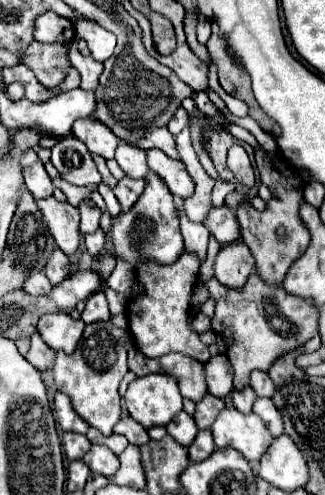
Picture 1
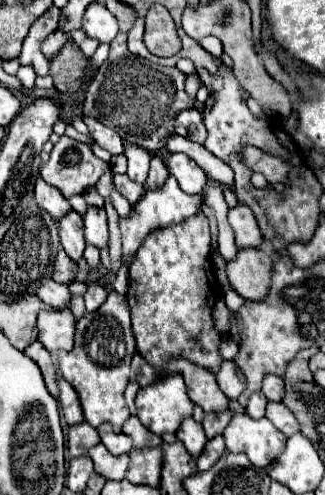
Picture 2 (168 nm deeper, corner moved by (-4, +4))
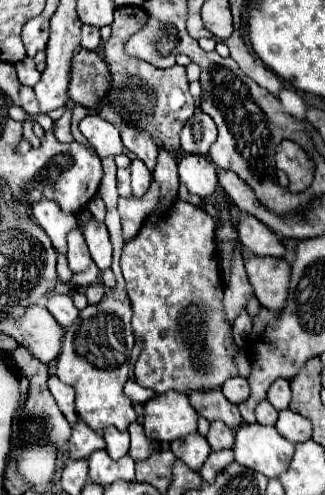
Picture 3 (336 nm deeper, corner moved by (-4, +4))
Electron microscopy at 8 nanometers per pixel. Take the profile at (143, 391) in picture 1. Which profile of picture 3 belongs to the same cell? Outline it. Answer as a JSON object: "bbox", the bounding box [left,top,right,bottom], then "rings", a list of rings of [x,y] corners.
{"bbox":[145,390,197,442],"rings":[[[169,390],[145,402],[145,434],[149,440],[173,442],[197,432],[197,412],[189,404],[187,394]]]}

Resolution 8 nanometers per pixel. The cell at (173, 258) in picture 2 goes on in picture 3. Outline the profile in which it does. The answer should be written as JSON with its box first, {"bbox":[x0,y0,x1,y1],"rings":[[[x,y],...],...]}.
{"bbox":[121,200,237,394],"rings":[[[177,200],[163,218],[151,216],[141,226],[139,234],[123,246],[121,270],[133,308],[133,336],[143,342],[135,364],[135,378],[141,386],[151,388],[155,394],[165,394],[167,390],[183,394],[199,388],[207,390],[221,386],[231,376],[237,376],[233,362],[237,346],[231,336],[231,326],[223,320],[221,310],[223,280],[217,268],[215,228],[217,222],[213,222],[213,216],[209,216],[203,208]]]}

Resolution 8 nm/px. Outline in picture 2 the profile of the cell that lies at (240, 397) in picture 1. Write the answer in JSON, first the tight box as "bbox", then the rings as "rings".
{"bbox":[247,392,267,420],"rings":[[[255,392],[251,398],[249,398],[249,404],[247,404],[247,414],[251,416],[251,418],[255,418],[255,420],[259,420],[259,418],[263,418],[265,416],[265,406],[267,406],[267,398],[263,396],[263,392]]]}

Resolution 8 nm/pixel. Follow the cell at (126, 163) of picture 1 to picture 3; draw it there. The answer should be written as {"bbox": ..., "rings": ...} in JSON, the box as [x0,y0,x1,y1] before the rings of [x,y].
{"bbox":[131,160,151,198],"rings":[[[133,160],[131,162],[131,186],[133,186],[133,196],[141,198],[147,190],[149,190],[149,184],[151,184],[151,172],[145,168],[143,160]]]}

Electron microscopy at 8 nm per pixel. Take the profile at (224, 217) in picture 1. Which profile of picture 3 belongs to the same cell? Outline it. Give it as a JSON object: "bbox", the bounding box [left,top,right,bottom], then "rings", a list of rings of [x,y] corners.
{"bbox":[237,214,285,256],"rings":[[[241,214],[237,220],[237,232],[241,244],[257,256],[285,256],[283,244],[277,240],[277,236],[255,216]]]}

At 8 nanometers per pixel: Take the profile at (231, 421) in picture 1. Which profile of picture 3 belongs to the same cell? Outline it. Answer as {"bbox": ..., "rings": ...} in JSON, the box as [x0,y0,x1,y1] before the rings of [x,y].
{"bbox":[235,424,295,478],"rings":[[[239,424],[235,430],[235,462],[253,468],[267,478],[277,478],[287,470],[295,446],[285,440],[275,426],[261,424]]]}

